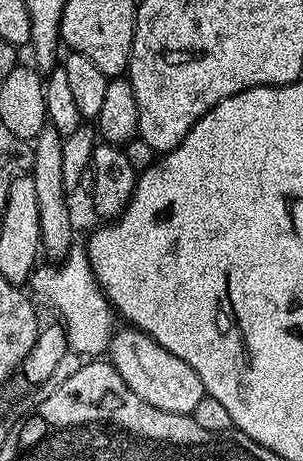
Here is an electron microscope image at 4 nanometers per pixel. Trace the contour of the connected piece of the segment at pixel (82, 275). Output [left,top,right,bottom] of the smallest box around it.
[29,252,117,359]

